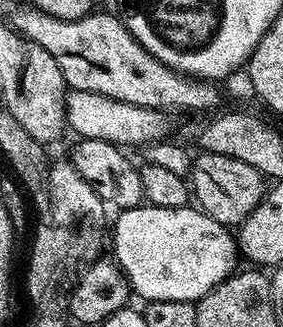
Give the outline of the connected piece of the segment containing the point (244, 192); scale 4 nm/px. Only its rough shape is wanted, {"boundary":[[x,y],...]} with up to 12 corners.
{"boundary":[[194,155],[189,189],[198,209],[239,227],[265,193],[245,160]]}

